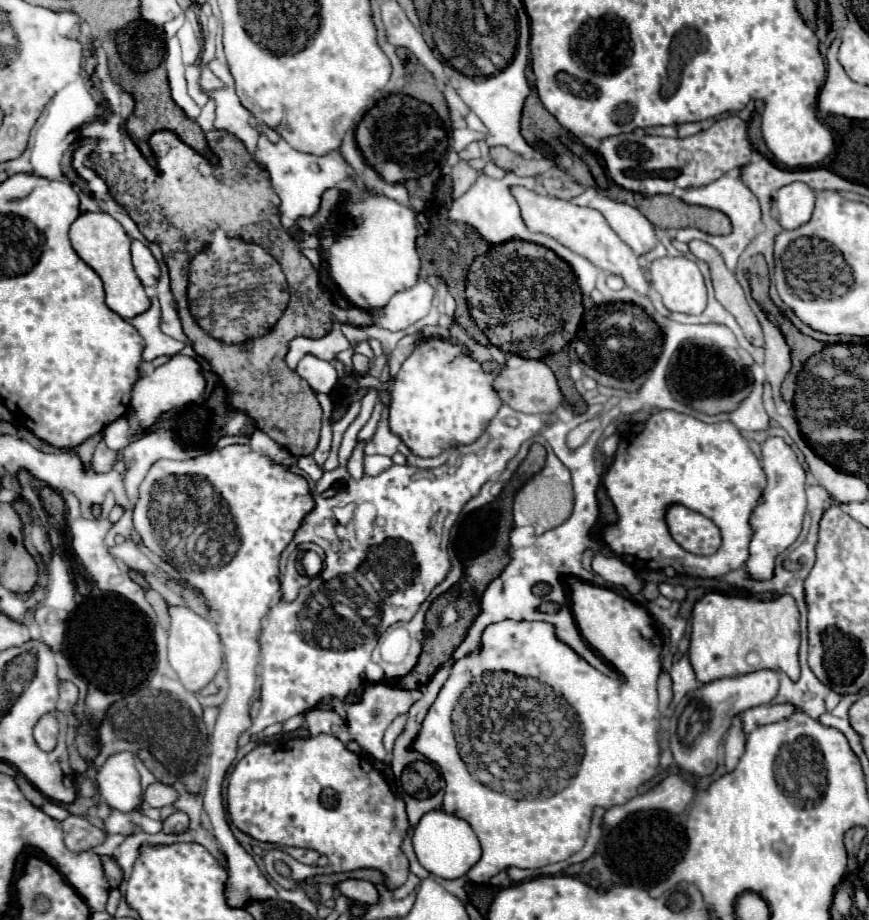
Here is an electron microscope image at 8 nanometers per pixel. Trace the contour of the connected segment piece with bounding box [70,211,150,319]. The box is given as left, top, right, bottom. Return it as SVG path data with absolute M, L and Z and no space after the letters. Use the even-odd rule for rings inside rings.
M88 211L82 213L70 227L70 241L74 251L78 253L78 257L92 267L98 277L104 283L104 291L106 291L106 305L118 313L124 319L130 319L132 315L140 315L140 311L148 309L148 295L144 293L144 287L140 287L140 279L136 279L132 261L130 261L130 243L132 239L126 235L124 227L110 217L104 211Z

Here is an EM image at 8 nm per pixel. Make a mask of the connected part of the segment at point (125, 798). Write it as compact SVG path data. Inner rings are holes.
M120 751L110 755L98 769L98 791L104 803L122 813L130 813L142 803L140 773L134 765L134 755L130 751Z

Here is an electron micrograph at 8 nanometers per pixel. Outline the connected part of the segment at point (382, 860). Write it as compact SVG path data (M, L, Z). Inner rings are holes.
M318 735L308 739L280 739L256 745L248 755L244 755L234 767L228 779L226 806L232 823L246 835L274 843L292 845L320 851L328 857L328 865L322 869L308 869L306 865L290 859L286 861L292 869L292 877L270 875L280 887L292 889L300 881L320 873L344 873L354 869L376 869L386 877L386 887L390 891L402 887L410 875L408 859L400 851L402 839L394 831L394 807L396 795L392 793L386 779L370 765L368 759L352 753L342 741L332 735ZM326 789L334 791L334 799L322 799Z

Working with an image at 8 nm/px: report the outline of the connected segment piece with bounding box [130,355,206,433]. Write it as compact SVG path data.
M174 355L166 365L154 369L152 375L140 377L132 389L132 403L130 403L130 411L138 421L138 433L146 433L144 429L150 429L160 415L172 411L174 407L196 401L204 393L204 389L206 381L202 377L200 365L192 357L184 355Z

